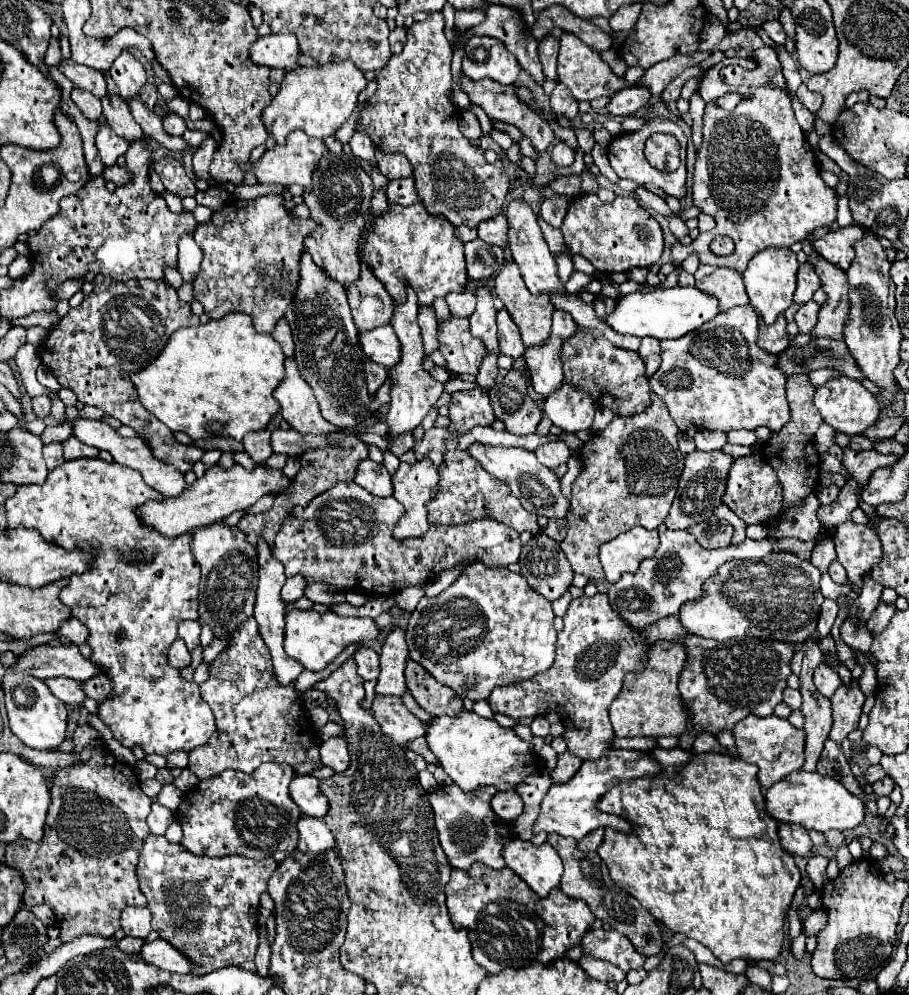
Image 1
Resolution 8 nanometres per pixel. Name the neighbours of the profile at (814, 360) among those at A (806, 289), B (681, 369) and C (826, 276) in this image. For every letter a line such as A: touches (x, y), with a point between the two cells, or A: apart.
A: apart
B: touches (781, 367)
C: touches (827, 337)

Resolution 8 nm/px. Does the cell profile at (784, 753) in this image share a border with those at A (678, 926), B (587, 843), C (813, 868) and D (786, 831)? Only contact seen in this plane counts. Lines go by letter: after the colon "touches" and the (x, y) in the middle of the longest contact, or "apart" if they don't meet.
A: touches (756, 774)
B: apart
C: apart
D: apart

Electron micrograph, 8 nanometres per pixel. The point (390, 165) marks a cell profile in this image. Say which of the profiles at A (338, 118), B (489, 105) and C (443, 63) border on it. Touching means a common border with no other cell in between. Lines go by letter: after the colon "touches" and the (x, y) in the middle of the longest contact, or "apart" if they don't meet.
A: apart
B: apart
C: touches (399, 154)

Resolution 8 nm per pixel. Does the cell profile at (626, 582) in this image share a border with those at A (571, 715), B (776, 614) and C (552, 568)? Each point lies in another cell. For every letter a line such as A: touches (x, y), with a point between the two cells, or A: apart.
A: touches (627, 621)
B: touches (741, 559)
C: apart

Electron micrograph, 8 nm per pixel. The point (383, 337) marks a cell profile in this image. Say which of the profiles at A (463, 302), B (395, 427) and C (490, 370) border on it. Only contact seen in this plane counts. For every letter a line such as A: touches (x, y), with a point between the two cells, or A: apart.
A: apart
B: touches (400, 347)
C: apart

